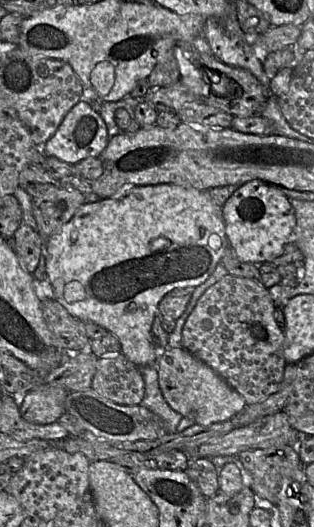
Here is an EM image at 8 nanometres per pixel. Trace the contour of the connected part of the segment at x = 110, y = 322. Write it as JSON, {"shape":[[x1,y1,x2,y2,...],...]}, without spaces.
{"shape":[[157,184,127,187,108,198,82,205,59,232,45,240,45,247,47,252,46,279,41,282,34,279,34,288,41,301,53,299,78,320,92,322,105,328,118,338,121,353,137,367,142,367,157,364,158,351,151,343,151,328,153,320,158,314,158,304,161,299,174,289,195,288,204,283,213,273,217,264,221,263,224,252,229,248,229,242,225,233,222,206,214,202,207,190,176,184]]}

